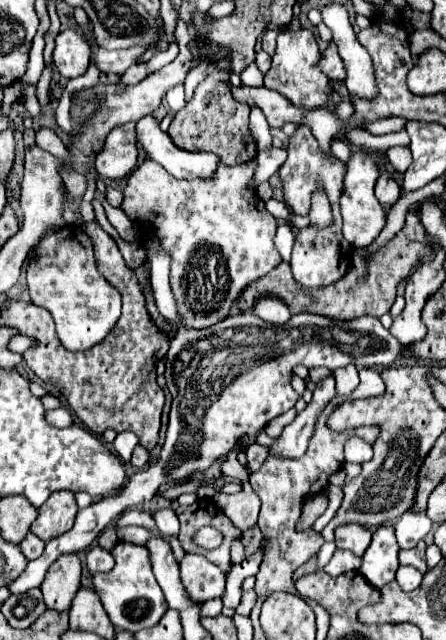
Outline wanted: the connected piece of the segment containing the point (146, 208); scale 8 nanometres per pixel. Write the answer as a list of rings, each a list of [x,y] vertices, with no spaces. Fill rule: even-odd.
[[[146,159],[128,177],[120,209],[128,215],[128,219],[144,225],[148,233],[156,235],[160,249],[170,255],[170,287],[176,299],[180,323],[188,329],[206,329],[218,321],[224,321],[224,317],[228,317],[230,309],[240,299],[240,293],[282,263],[282,257],[274,245],[276,219],[266,211],[264,201],[256,197],[256,167],[256,159],[234,167],[220,163],[212,177],[184,181],[168,175],[164,167]],[[204,243],[220,247],[220,257],[228,265],[230,287],[218,307],[208,313],[198,313],[198,301],[186,297],[184,275],[194,257],[194,249]]]

